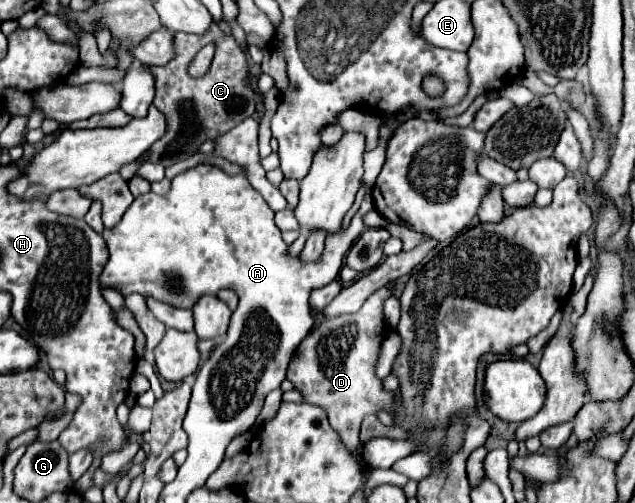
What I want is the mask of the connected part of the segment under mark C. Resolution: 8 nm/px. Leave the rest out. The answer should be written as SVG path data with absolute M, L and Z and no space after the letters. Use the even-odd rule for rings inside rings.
M219 25L209 29L205 35L189 35L189 33L175 33L173 37L173 47L175 47L175 57L161 67L149 67L151 75L155 77L155 99L153 105L165 113L167 117L167 133L163 139L153 143L153 147L137 161L125 165L119 173L125 181L131 181L143 161L151 163L161 163L165 167L187 159L191 153L197 151L197 145L203 143L205 139L215 139L217 135L223 135L225 131L237 127L243 119L251 117L255 113L255 93L251 87L247 87L245 79L249 77L245 53L239 49L237 41L233 35L225 35ZM207 43L215 45L215 57L211 71L201 77L193 79L187 75L189 59L205 47Z

